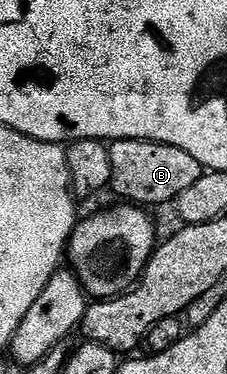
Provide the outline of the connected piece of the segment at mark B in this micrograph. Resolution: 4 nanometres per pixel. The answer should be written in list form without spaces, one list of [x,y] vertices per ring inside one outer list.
[[[113,140],[108,144],[111,191],[120,195],[121,201],[137,206],[148,204],[171,205],[189,186],[194,186],[202,174],[198,158],[186,154],[178,146],[159,144],[153,140]]]

